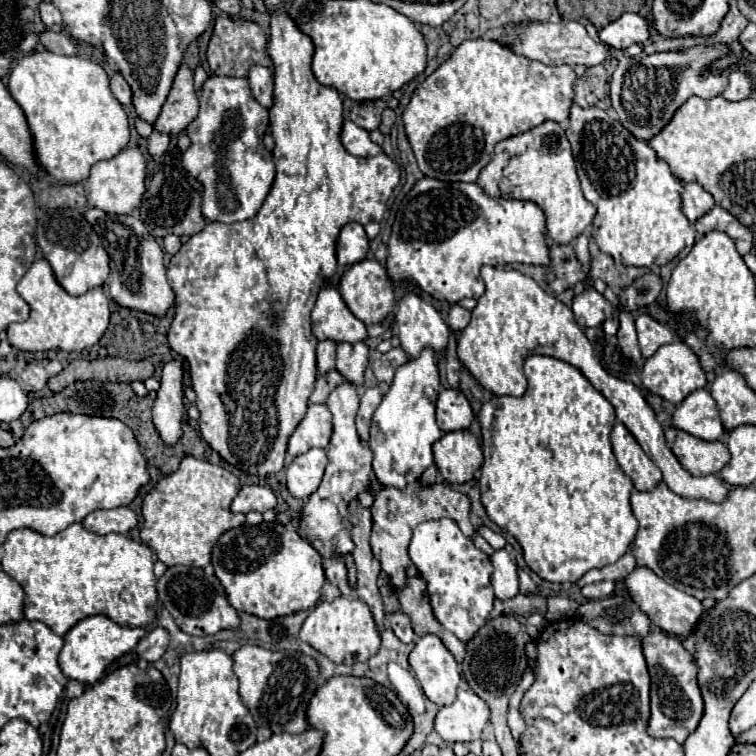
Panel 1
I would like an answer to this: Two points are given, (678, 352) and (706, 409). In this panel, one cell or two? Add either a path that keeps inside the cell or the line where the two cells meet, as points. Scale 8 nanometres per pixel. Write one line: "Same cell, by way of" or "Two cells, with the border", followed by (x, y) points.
Two cells, with the border (676, 406), (682, 403), (682, 401), (684, 401), (684, 399), (686, 399), (686, 397), (688, 397), (690, 393), (696, 391), (696, 389), (706, 388)

